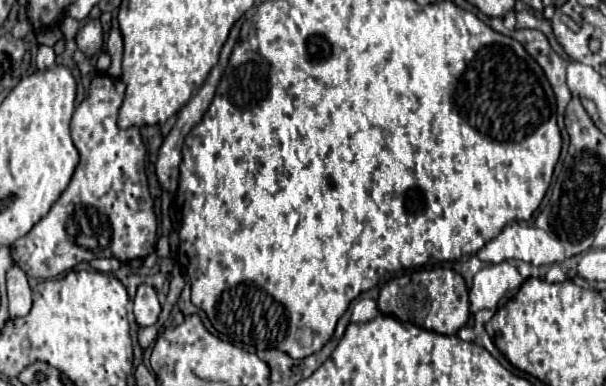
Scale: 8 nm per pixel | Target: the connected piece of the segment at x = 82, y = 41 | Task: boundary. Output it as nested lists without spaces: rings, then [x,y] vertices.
[[[99,18],[87,20],[87,24],[77,32],[75,40],[77,40],[77,46],[79,46],[87,56],[99,54],[99,52],[101,52],[101,44],[103,44],[103,30],[101,30]]]

